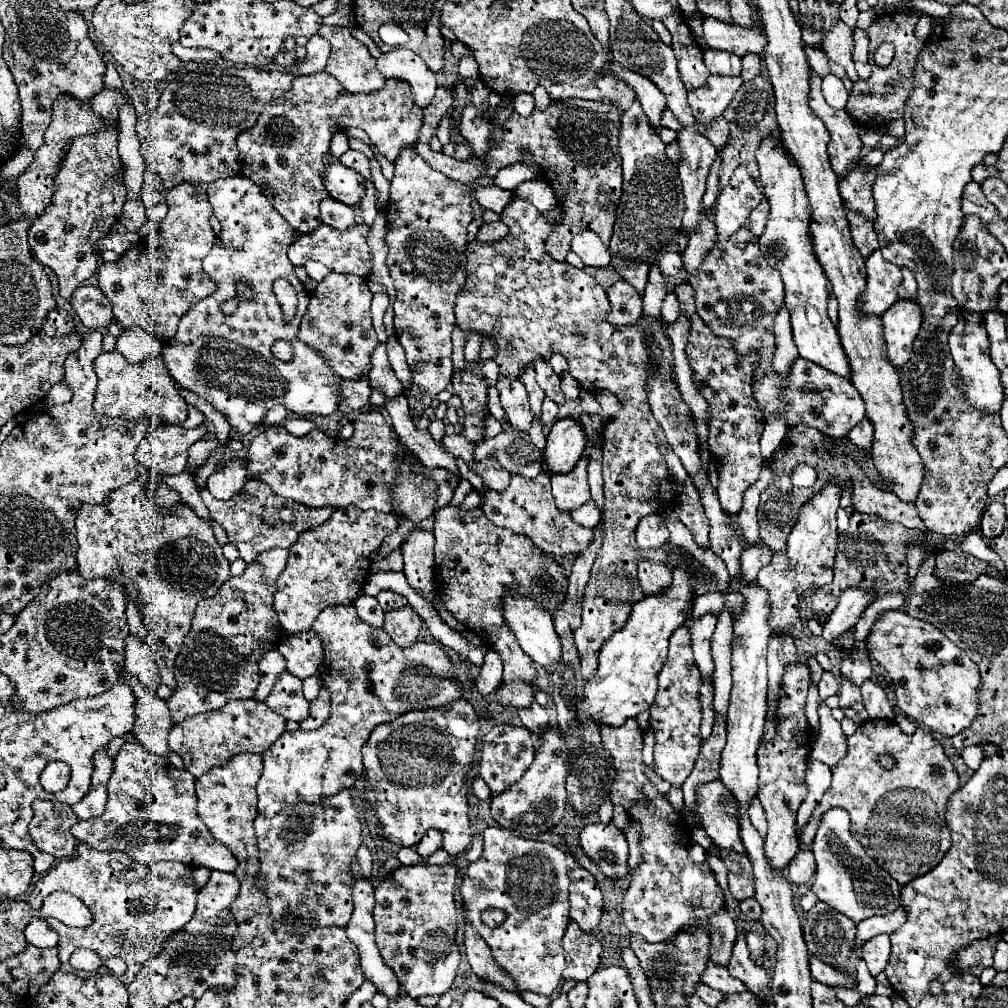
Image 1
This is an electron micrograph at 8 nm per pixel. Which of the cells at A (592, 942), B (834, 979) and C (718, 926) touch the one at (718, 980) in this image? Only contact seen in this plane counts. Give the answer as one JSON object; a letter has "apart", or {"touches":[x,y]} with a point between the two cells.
{"A":"apart","B":"apart","C":{"touches":[717,962]}}

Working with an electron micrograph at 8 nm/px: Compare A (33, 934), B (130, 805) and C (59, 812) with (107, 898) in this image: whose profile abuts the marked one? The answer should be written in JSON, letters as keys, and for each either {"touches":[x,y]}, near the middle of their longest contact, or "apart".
{"A":{"touches":[53,929]},"B":{"touches":[112,850]},"C":{"touches":[72,855]}}

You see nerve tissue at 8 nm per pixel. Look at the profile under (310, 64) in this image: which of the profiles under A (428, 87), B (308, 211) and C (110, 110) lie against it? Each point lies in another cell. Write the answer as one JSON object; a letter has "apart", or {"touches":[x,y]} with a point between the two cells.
{"A":"apart","B":{"touches":[310,73]},"C":"apart"}

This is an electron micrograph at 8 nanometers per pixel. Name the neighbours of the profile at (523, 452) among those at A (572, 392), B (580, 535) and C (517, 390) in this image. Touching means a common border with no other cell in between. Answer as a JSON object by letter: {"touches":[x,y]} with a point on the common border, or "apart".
{"A":"apart","B":{"touches":[527,476]},"C":{"touches":[519,430]}}

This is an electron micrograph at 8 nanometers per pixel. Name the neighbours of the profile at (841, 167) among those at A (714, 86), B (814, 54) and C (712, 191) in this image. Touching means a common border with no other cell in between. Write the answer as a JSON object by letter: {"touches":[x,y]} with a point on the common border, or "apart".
{"A":"apart","B":{"touches":[817,74]},"C":"apart"}

